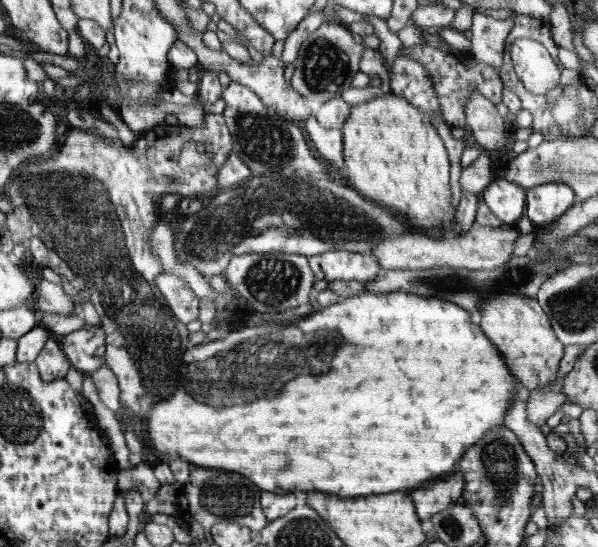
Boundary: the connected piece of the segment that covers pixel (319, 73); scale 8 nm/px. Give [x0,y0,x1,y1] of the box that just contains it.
[290,20,380,105]

